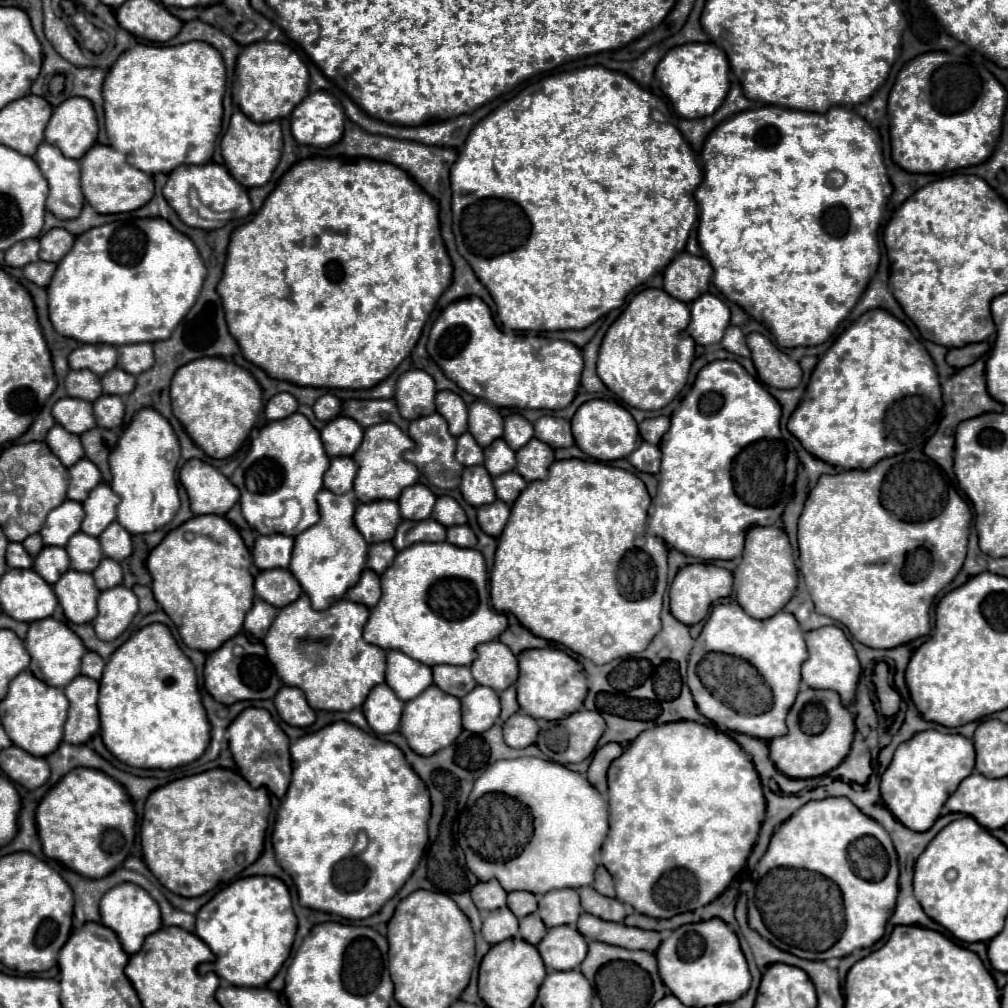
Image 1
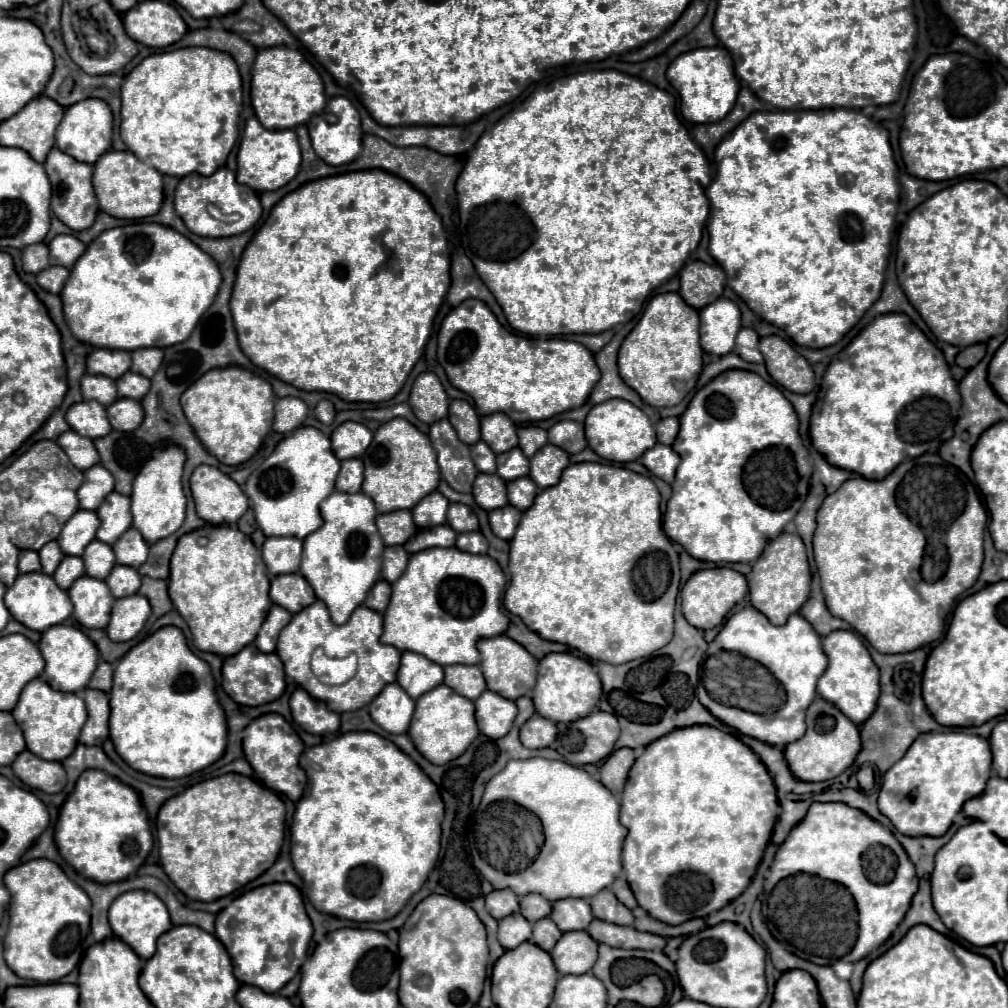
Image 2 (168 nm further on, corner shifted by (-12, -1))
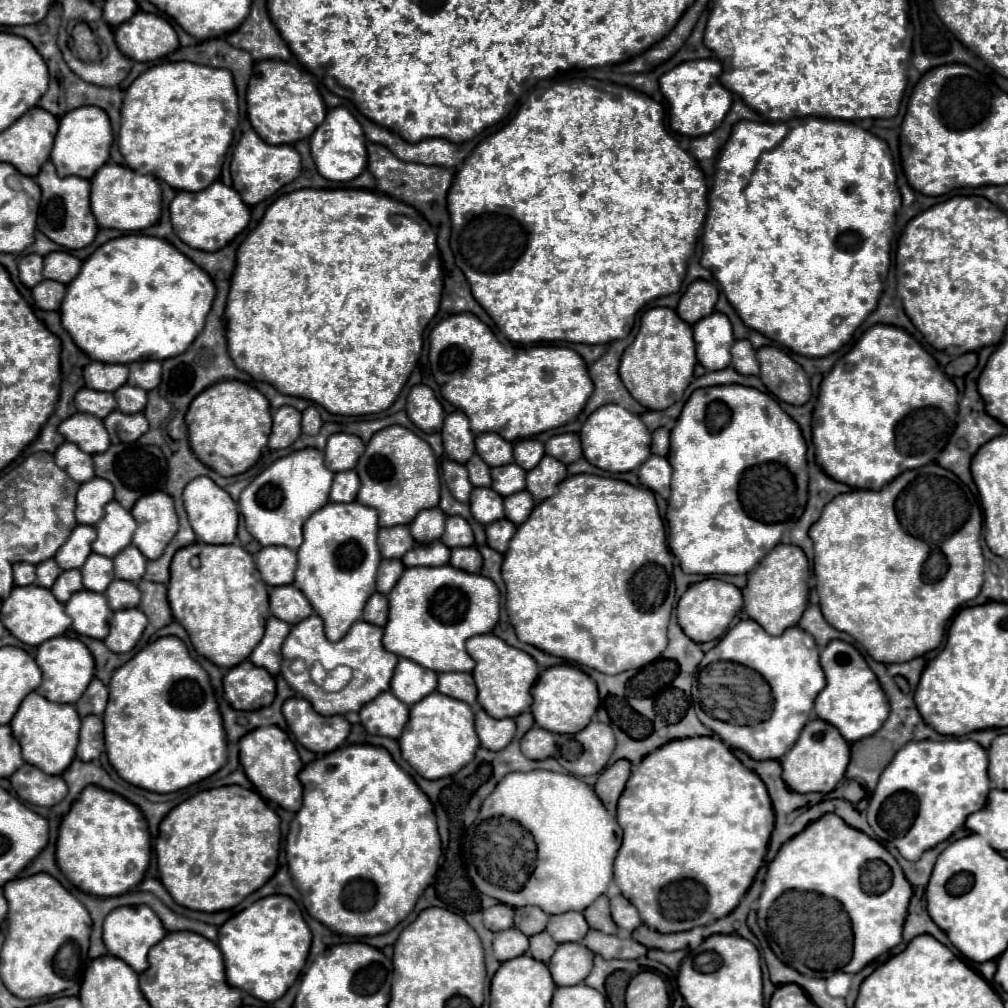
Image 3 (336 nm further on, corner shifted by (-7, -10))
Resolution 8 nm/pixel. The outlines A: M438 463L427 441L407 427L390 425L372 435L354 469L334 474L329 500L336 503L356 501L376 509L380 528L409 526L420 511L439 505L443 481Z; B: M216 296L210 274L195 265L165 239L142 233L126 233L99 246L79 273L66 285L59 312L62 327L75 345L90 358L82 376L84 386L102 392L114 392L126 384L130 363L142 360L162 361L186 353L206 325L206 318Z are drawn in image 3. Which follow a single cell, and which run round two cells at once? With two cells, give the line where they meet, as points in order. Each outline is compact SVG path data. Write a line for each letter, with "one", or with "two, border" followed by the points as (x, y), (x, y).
A: two, border (354, 469), (359, 480), (356, 500)
B: two, border (90, 360), (109, 362), (127, 365)

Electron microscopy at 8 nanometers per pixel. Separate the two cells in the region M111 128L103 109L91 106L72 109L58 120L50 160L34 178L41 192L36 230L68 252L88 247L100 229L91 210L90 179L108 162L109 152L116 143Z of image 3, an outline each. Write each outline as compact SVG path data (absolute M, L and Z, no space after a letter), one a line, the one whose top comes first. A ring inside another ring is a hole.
M95 107L72 109L58 120L50 161L59 177L70 176L92 179L95 172L108 162L112 145L116 143L106 111Z
M48 160L41 166L34 181L39 185L41 192L36 230L68 252L84 249L93 243L100 226L91 210L90 180L76 176L59 177L55 166Z

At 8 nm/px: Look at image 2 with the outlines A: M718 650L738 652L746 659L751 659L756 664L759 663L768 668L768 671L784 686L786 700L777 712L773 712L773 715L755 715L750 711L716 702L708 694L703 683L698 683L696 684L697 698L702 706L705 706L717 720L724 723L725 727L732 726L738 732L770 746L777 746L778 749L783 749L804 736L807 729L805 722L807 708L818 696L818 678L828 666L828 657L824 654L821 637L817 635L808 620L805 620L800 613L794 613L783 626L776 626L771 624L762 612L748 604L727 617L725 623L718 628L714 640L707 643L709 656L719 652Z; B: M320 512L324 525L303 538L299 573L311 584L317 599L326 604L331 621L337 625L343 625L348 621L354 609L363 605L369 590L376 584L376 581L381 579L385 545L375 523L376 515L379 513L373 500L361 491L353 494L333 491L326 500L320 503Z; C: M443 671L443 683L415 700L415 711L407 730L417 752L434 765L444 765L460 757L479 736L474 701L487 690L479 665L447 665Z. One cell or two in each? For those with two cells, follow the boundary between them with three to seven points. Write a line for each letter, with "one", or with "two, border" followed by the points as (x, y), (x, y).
A: one
B: one
C: two, border (443, 683), (461, 695), (468, 697), (473, 702)

